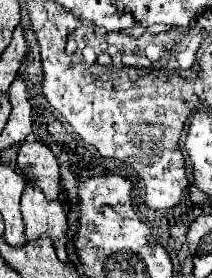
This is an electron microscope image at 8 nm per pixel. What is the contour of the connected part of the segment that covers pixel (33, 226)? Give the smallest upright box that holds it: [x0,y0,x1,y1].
[21,178,67,260]

